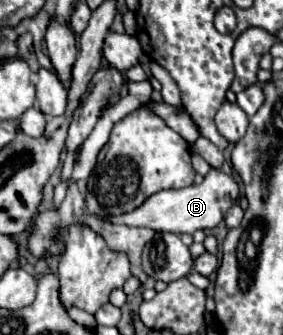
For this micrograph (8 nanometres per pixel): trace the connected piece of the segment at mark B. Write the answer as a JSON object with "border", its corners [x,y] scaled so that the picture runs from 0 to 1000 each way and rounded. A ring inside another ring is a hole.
{"border":[[[749,504],[707,552],[558,570],[537,588],[523,588],[495,618],[481,618],[466,636],[431,636],[424,648],[360,648],[360,654],[389,666],[452,672],[452,678],[523,678],[558,696],[622,696],[622,701],[671,696],[678,701],[700,684],[763,678],[792,654],[799,630],[834,606],[841,582],[848,582],[841,546],[813,522],[770,504]]]}

